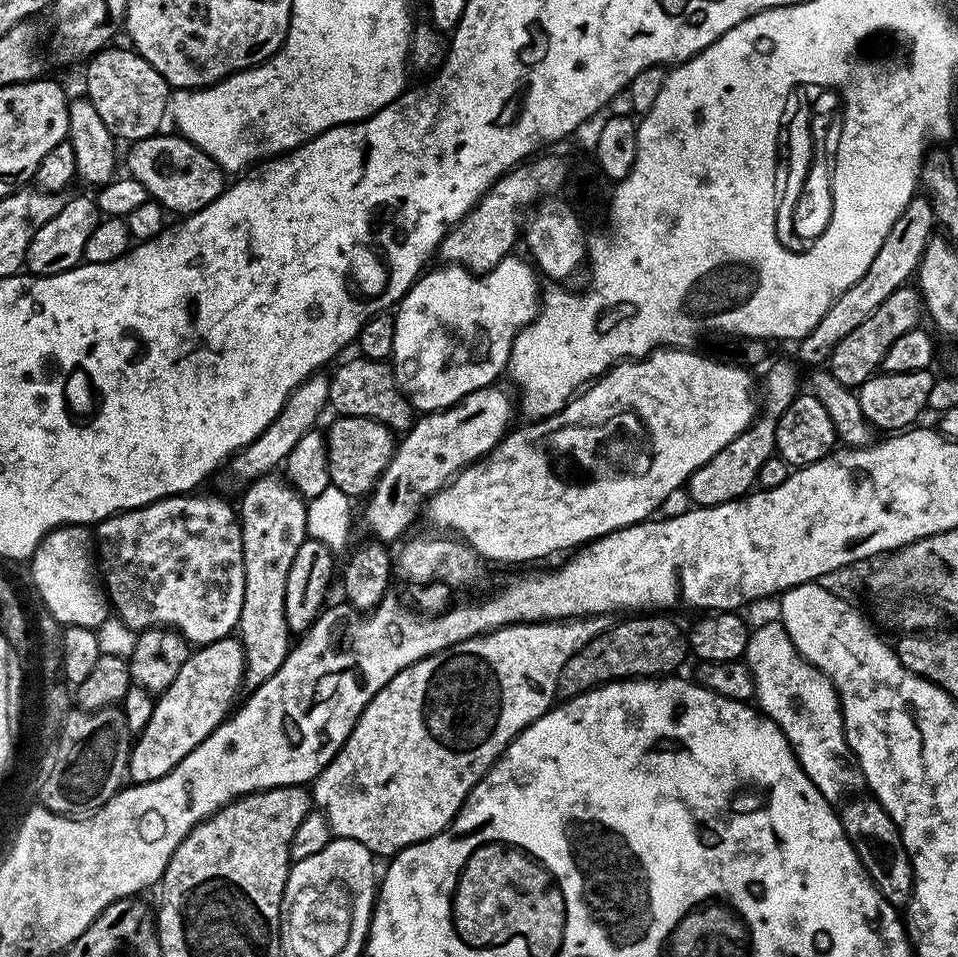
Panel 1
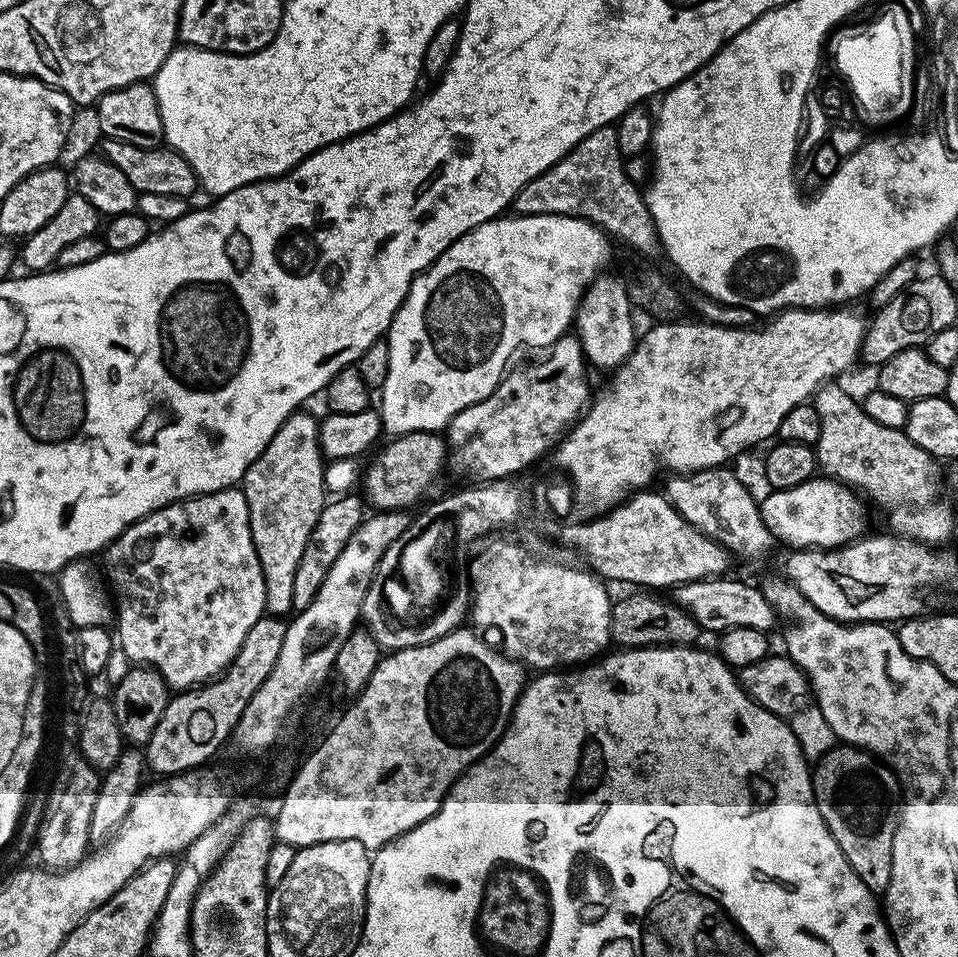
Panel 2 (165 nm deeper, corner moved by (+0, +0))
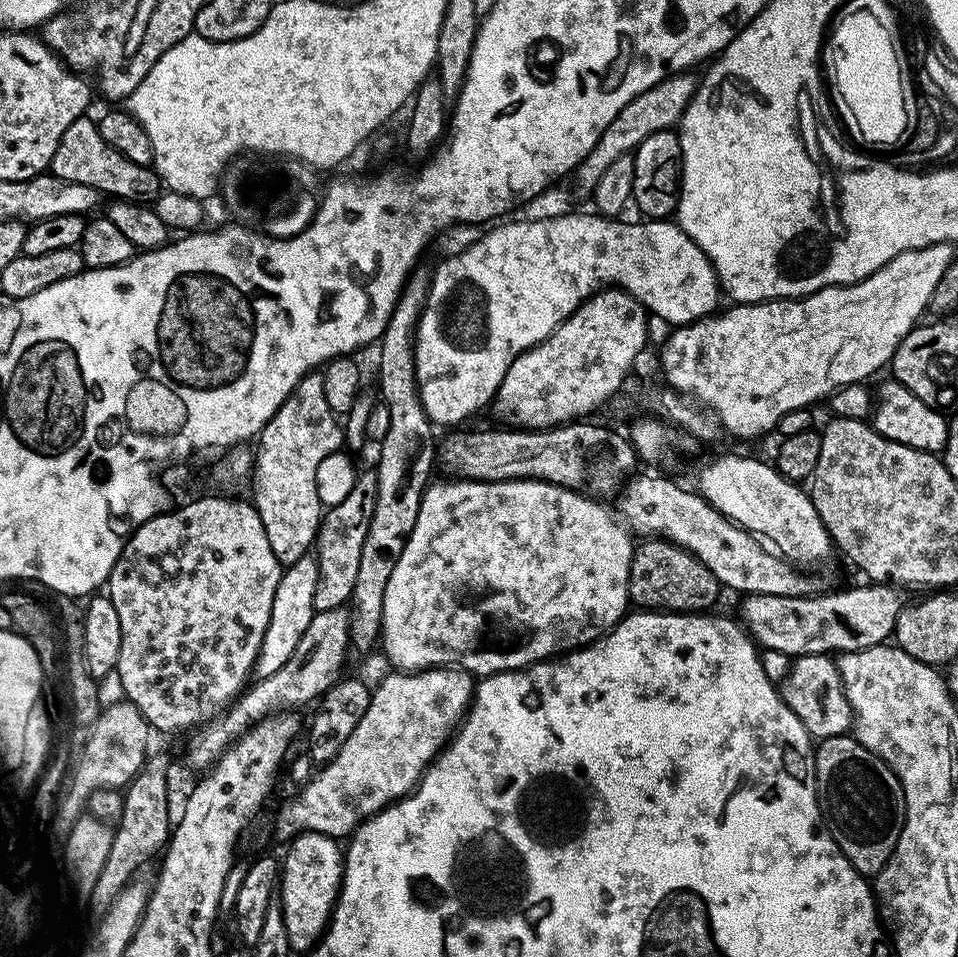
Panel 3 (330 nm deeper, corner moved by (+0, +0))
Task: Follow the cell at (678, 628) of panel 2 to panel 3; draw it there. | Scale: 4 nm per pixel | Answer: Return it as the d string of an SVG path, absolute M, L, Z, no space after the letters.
M644 538L635 545L628 579L628 598L640 610L707 613L722 593L722 585L694 554L669 540Z

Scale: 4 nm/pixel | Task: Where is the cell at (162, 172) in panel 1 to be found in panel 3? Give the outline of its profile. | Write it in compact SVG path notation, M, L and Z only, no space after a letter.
M88 119L75 120L70 130L62 134L62 142L58 142L58 150L54 150L51 175L66 178L66 182L83 182L85 186L94 186L94 190L108 198L133 202L151 201L162 188L160 175L155 168L130 162L130 158L118 154L118 150L114 150L114 146L102 138L97 121Z

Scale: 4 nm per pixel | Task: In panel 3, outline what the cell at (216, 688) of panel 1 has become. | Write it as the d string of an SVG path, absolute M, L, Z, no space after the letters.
M312 554L298 558L298 562L287 565L281 571L278 590L274 594L270 622L260 647L260 654L256 659L254 672L257 677L263 678L282 670L290 654L294 654L294 646L298 646L302 634L306 634L306 626L310 626L313 616L317 613L314 606L314 592L318 590L319 577L318 562Z

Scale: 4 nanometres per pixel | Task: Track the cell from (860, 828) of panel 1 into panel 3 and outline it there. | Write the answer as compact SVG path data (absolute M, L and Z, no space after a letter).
M845 734L826 738L815 745L816 753L816 797L820 817L824 819L829 834L834 838L842 854L865 878L875 878L886 866L890 854L896 852L898 838L904 829L906 802L900 780L881 756L876 756L866 746L857 742L855 735Z

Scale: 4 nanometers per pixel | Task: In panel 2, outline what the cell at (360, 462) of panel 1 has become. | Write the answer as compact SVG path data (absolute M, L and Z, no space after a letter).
M411 432L387 441L389 444L376 456L376 461L362 472L362 496L376 510L408 510L432 488L432 483L446 468L450 453L440 432Z

